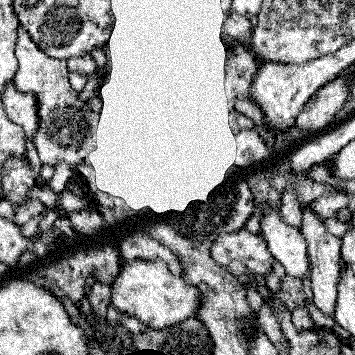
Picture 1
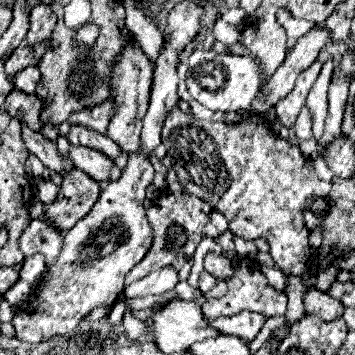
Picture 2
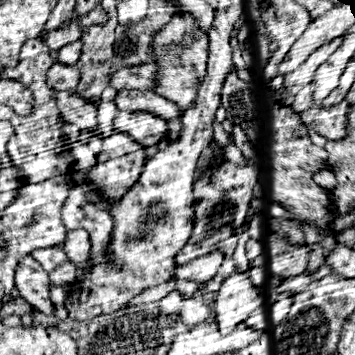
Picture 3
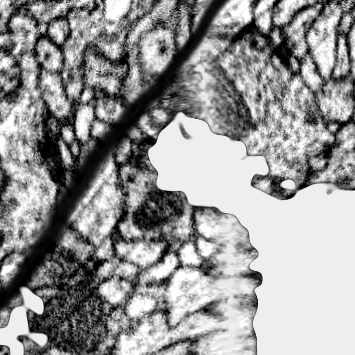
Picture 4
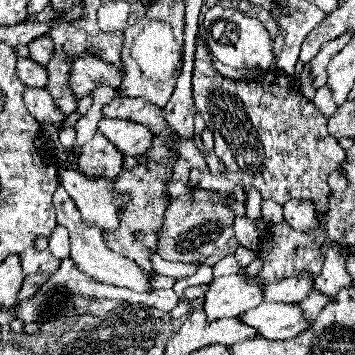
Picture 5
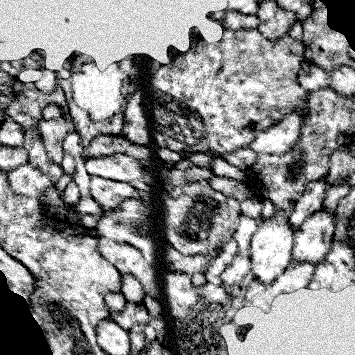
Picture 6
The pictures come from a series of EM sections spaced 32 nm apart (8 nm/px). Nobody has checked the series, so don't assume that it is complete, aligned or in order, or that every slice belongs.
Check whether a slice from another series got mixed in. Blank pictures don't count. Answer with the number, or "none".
1

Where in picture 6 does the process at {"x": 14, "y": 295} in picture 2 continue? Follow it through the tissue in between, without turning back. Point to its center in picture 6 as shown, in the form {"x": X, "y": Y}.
{"x": 138, "y": 340}

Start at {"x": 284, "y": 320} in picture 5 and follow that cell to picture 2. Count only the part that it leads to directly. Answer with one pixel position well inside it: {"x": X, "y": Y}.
{"x": 230, "y": 353}

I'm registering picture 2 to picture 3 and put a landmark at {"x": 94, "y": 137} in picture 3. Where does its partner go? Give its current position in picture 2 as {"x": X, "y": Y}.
{"x": 54, "y": 170}

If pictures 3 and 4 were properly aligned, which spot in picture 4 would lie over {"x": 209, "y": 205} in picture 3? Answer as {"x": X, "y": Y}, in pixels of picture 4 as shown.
{"x": 145, "y": 188}

